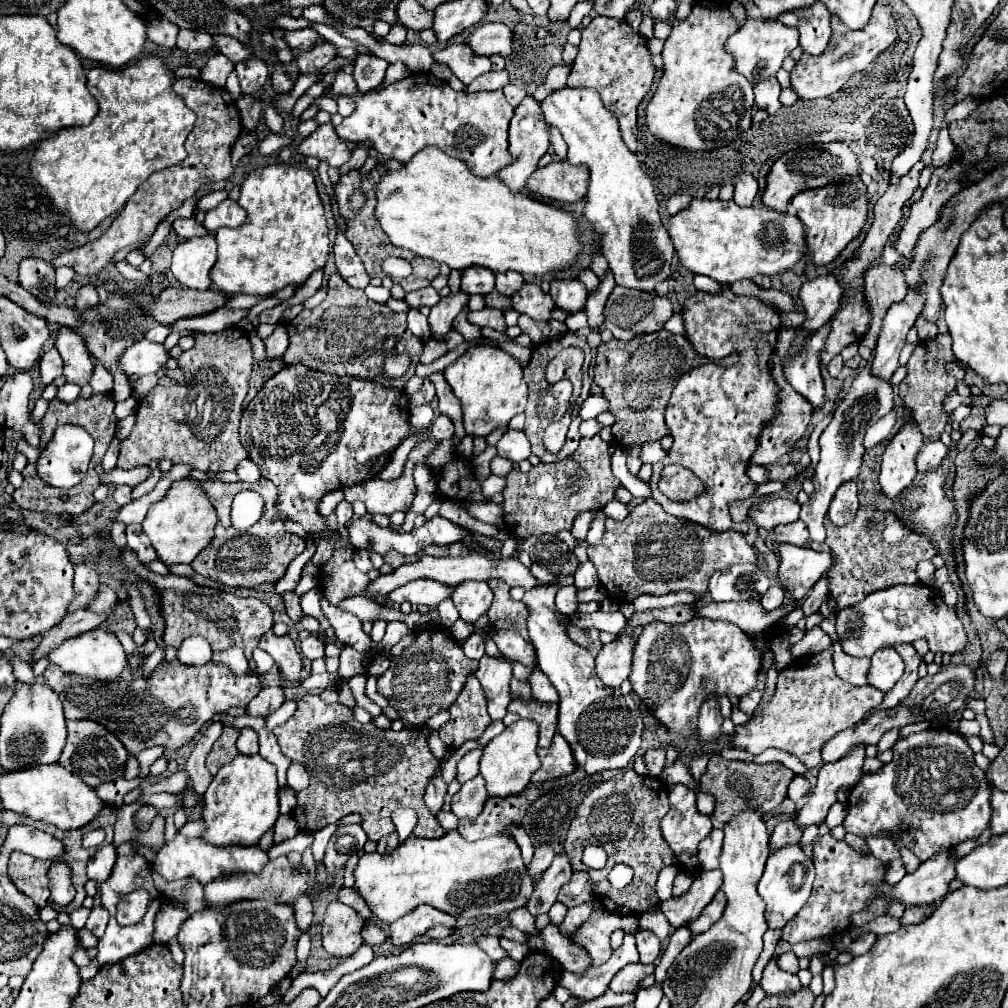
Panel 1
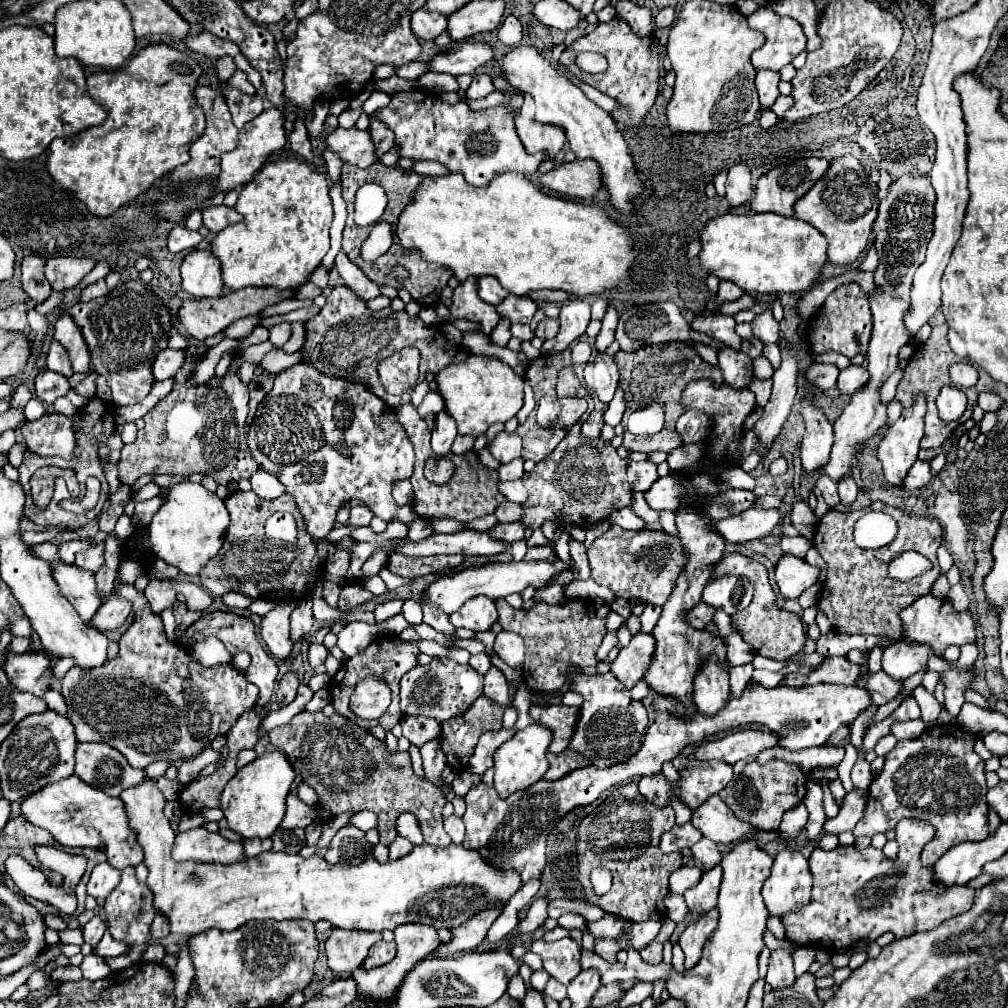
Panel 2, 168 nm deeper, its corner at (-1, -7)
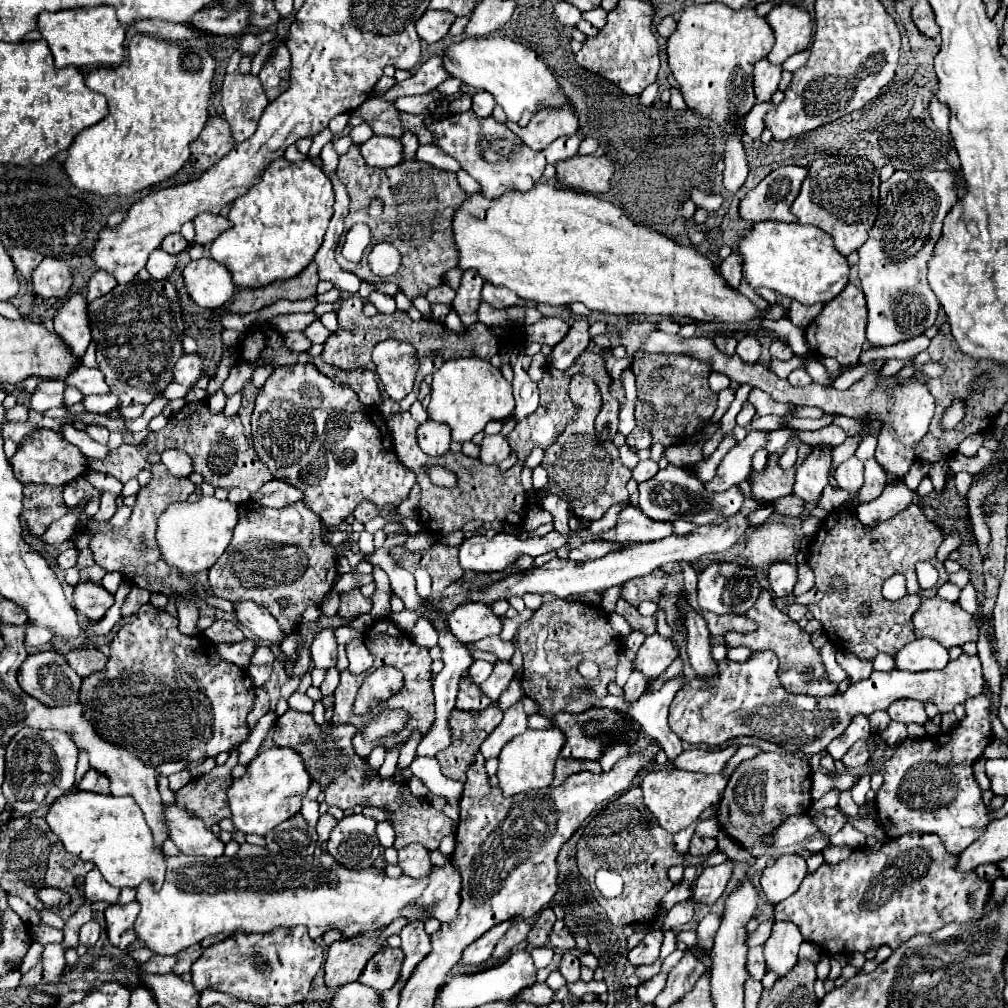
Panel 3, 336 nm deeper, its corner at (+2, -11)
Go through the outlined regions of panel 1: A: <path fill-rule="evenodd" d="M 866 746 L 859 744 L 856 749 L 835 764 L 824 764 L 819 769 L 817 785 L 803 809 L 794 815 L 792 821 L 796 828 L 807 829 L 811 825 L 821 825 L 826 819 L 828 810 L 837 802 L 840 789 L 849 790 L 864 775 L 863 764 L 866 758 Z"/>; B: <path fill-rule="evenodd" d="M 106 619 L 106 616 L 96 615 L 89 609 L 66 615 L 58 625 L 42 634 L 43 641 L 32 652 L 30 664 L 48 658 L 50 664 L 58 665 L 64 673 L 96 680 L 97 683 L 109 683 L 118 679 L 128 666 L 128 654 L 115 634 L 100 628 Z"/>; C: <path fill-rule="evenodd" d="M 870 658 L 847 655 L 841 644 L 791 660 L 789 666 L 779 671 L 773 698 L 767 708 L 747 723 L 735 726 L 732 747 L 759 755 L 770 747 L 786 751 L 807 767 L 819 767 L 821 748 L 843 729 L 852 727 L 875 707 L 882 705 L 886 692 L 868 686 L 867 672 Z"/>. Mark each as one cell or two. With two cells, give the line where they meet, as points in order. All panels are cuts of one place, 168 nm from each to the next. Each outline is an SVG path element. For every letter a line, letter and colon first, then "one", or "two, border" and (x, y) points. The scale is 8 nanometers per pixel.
A: one
B: two, border (99, 627), (97, 626), (61, 641), (46, 655), (47, 657)
C: two, border (831, 647), (834, 672), (847, 683), (867, 686)

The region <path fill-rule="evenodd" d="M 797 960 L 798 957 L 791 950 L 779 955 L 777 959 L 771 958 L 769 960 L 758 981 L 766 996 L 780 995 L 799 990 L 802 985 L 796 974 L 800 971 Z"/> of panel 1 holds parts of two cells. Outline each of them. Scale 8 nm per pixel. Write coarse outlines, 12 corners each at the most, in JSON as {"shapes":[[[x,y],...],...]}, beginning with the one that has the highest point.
{"shapes":[[[787,951],[779,955],[776,965],[796,974],[800,971],[798,957]],[[772,958],[758,984],[766,996],[796,992],[797,974]]]}

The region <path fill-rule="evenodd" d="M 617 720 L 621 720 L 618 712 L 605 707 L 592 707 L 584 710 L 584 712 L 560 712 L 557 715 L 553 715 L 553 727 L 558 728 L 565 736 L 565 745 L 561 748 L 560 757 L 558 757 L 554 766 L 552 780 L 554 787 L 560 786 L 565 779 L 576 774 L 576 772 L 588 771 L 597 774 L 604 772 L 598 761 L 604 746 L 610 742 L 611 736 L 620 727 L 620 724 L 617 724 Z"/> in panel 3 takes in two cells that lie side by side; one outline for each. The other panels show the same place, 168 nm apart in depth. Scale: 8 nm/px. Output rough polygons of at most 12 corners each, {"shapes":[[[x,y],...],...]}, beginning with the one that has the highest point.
{"shapes":[[[605,707],[553,715],[560,757],[599,761],[620,727]],[[558,757],[552,785],[582,771],[604,772],[598,761]]]}

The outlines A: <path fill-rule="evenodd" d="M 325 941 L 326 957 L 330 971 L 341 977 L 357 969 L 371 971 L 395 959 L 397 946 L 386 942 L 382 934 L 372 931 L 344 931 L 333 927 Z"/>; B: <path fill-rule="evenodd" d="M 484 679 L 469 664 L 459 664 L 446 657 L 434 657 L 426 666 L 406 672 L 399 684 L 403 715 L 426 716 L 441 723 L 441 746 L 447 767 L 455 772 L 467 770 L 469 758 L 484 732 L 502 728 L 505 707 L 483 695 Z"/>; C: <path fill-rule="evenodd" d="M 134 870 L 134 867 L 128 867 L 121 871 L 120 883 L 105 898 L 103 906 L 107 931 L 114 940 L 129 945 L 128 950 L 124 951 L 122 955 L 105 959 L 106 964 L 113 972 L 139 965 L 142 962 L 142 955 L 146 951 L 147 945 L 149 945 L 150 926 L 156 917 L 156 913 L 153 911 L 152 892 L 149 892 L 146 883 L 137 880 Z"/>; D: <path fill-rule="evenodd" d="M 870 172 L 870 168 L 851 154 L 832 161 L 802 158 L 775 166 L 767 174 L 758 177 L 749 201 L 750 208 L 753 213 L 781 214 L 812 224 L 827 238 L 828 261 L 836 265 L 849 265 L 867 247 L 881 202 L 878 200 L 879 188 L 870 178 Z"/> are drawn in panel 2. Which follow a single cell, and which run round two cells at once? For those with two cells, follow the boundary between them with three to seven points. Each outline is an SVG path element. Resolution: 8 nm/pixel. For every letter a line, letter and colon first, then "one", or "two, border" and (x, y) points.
A: two, border (382, 940), (380, 939), (368, 951), (360, 968)
B: two, border (482, 695), (462, 713), (441, 723)
C: one
D: two, border (830, 161), (819, 178), (793, 204), (795, 216)

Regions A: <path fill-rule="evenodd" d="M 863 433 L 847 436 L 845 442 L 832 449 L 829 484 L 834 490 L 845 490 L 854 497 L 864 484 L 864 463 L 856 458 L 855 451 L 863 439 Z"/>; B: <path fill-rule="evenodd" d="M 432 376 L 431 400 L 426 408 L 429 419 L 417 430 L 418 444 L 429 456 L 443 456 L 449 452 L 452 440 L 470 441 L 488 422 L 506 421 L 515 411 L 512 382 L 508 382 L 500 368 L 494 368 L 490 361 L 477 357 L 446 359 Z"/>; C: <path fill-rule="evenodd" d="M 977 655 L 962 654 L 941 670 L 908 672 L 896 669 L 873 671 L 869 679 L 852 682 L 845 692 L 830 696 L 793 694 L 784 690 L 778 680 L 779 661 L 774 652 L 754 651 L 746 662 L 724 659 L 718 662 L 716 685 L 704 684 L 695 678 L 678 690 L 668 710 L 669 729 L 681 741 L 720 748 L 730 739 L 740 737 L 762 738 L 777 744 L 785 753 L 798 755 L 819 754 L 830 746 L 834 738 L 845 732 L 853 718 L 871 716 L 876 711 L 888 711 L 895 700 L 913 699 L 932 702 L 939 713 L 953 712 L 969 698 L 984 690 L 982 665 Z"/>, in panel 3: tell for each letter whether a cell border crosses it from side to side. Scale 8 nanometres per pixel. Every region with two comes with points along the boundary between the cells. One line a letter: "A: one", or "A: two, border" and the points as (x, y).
A: two, border (854, 455), (845, 459), (834, 470), (833, 477), (838, 488)
B: two, border (429, 419), (443, 422), (449, 428), (452, 439)
C: one

